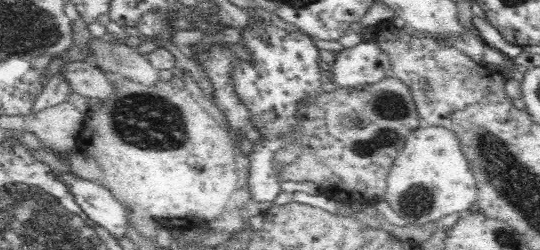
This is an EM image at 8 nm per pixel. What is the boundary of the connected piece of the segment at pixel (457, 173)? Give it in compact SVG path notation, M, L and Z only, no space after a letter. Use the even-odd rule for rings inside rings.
M422 125L407 135L404 146L398 151L386 174L386 186L381 200L384 200L400 218L404 218L408 229L421 228L452 213L466 213L475 204L476 188L466 158L459 146L457 136L447 128Z

